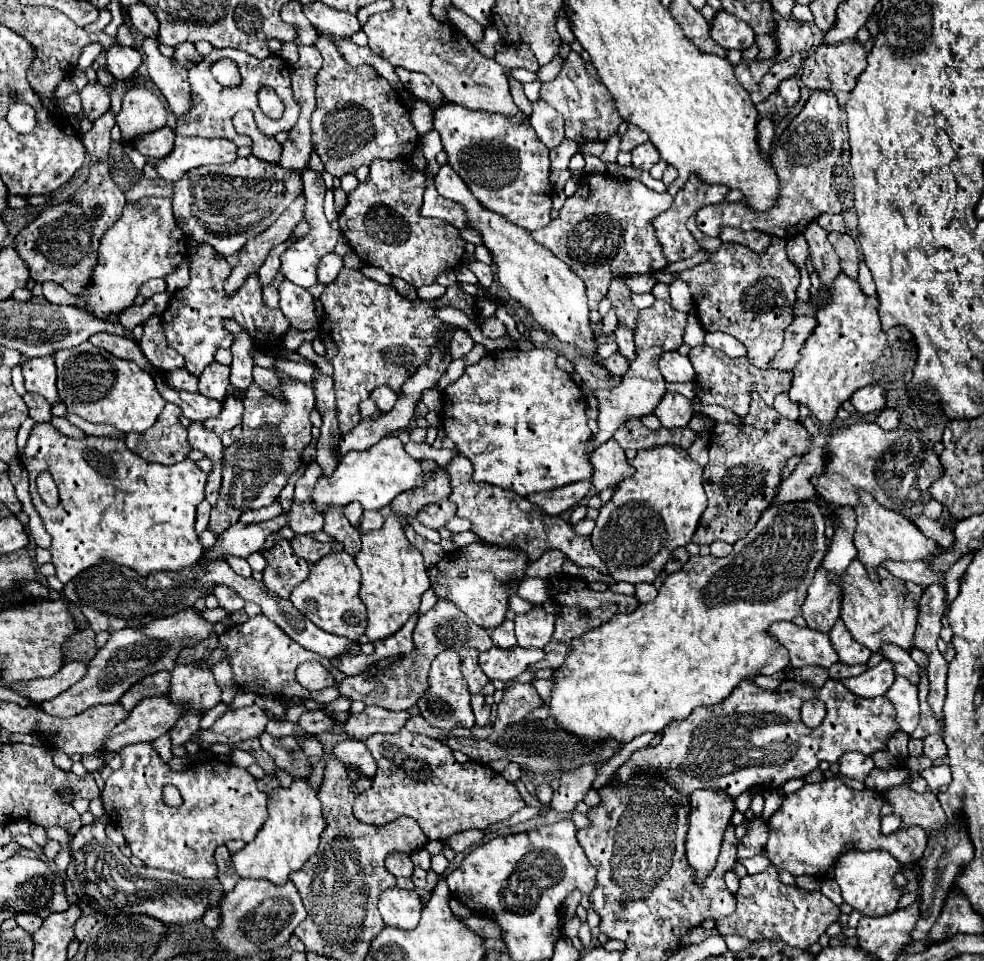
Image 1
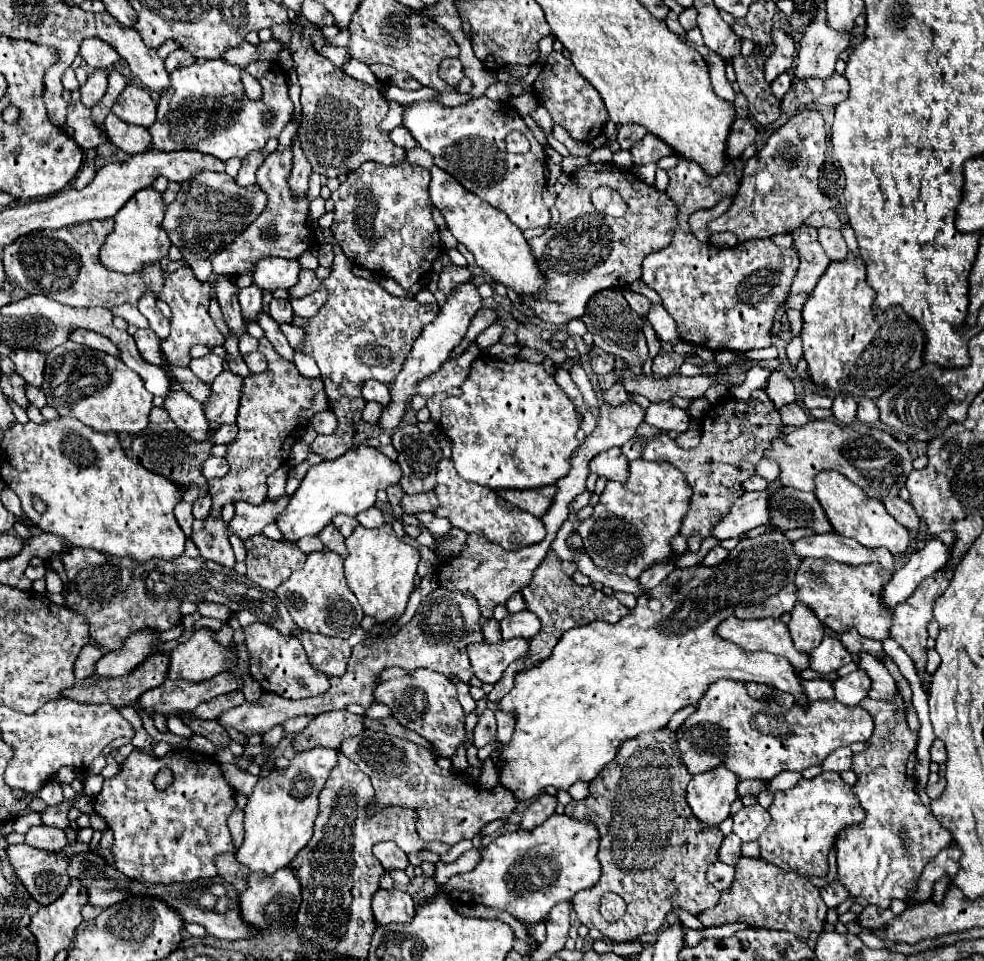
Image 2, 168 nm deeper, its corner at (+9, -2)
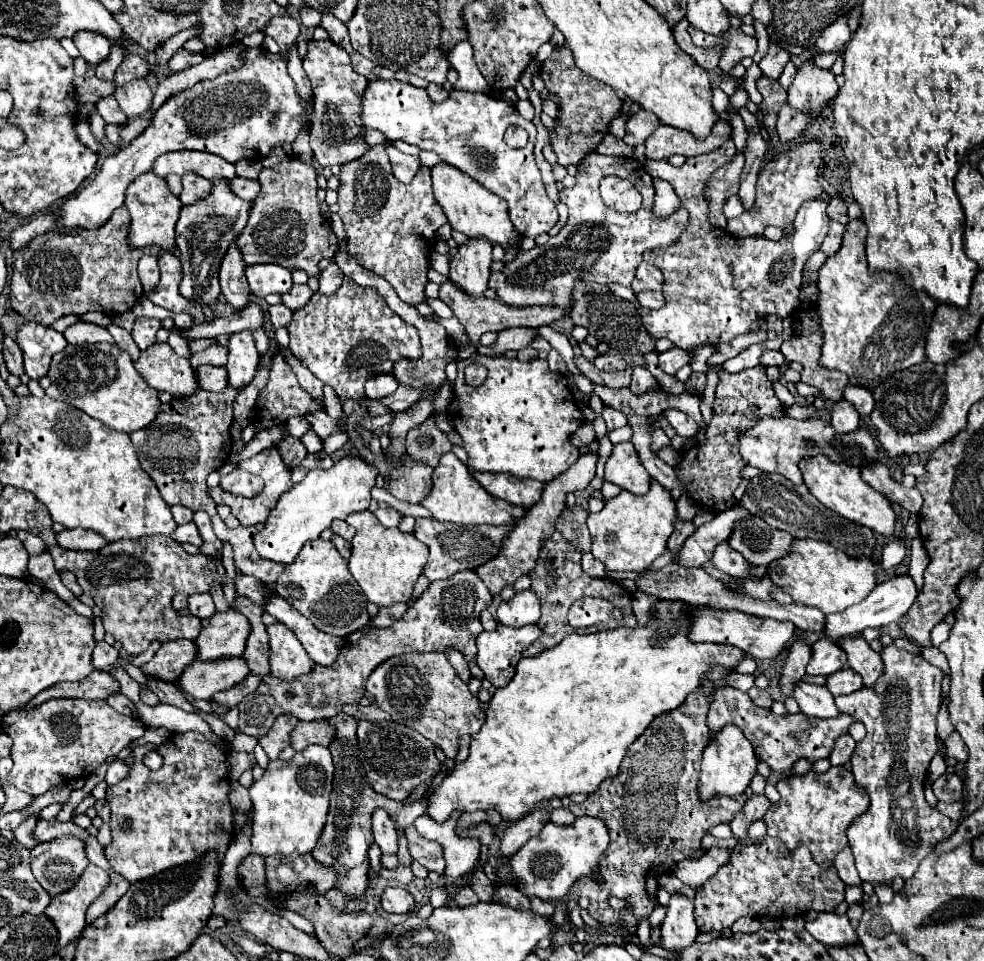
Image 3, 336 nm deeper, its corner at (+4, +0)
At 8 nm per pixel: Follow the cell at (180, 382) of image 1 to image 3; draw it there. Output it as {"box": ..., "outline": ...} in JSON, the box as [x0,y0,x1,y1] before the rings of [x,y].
{"box":[200,366,226,392],"outline":[[[200,366],[200,388],[208,392],[222,392],[226,384],[226,368],[224,366]]]}

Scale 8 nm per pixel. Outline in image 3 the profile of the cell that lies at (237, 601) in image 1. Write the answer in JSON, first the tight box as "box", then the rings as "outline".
{"box":[188,592,216,618],"outline":[[[206,592],[206,594],[192,594],[188,596],[188,612],[196,618],[210,618],[216,608],[214,608],[214,602],[212,602],[212,596]]]}

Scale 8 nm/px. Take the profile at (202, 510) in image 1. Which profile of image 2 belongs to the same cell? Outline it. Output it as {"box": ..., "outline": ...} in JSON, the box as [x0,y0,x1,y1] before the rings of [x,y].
{"box":[175,502,193,536],"outline":[[[179,502],[179,506],[175,508],[175,518],[179,522],[179,526],[183,528],[183,532],[189,536],[191,534],[191,524],[193,524],[193,512],[191,512],[191,504],[187,502]]]}

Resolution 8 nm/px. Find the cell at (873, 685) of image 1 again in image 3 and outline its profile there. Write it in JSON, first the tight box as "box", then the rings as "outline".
{"box":[826,670,862,696],"outline":[[[838,670],[834,674],[830,674],[826,678],[826,688],[834,694],[834,696],[842,696],[842,694],[852,694],[858,688],[862,688],[862,678],[854,672],[854,670]]]}

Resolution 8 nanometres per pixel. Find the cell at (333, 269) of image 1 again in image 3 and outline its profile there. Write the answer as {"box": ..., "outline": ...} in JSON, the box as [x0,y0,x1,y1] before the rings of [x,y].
{"box":[282,284,312,310],"outline":[[[294,284],[290,288],[290,292],[282,294],[282,304],[288,306],[290,310],[296,310],[296,308],[304,308],[306,302],[310,300],[312,296],[312,290],[306,286],[306,284]]]}

